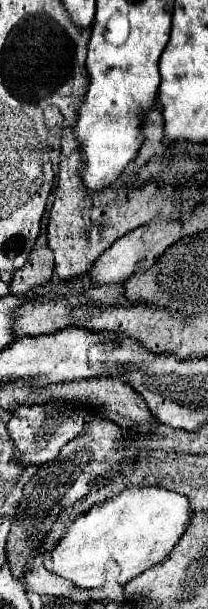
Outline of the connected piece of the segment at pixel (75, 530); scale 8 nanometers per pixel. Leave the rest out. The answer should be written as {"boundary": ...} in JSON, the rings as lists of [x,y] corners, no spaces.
{"boundary":[[[157,486],[125,488],[119,496],[113,496],[73,518],[55,548],[43,554],[43,564],[51,574],[85,590],[107,582],[119,582],[125,586],[141,572],[161,564],[173,554],[179,538],[191,524],[191,516],[189,498],[183,498],[177,492]]]}

